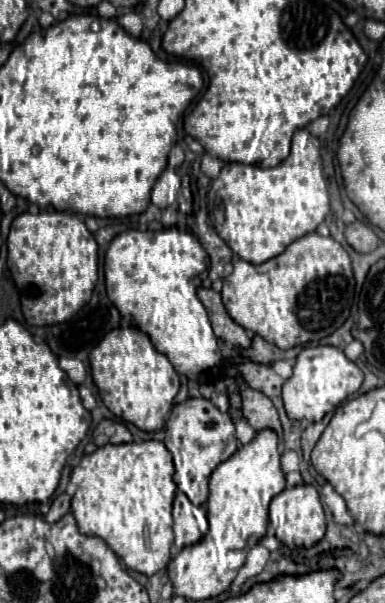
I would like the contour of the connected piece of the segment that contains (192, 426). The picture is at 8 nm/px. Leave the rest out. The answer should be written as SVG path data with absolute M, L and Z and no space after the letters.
M188 397L188 401L178 403L172 407L170 419L166 421L166 439L164 439L168 451L174 455L174 481L182 493L194 503L202 505L208 499L208 479L210 473L226 461L236 449L238 439L234 431L232 417L228 413L218 411L212 401L204 397Z

